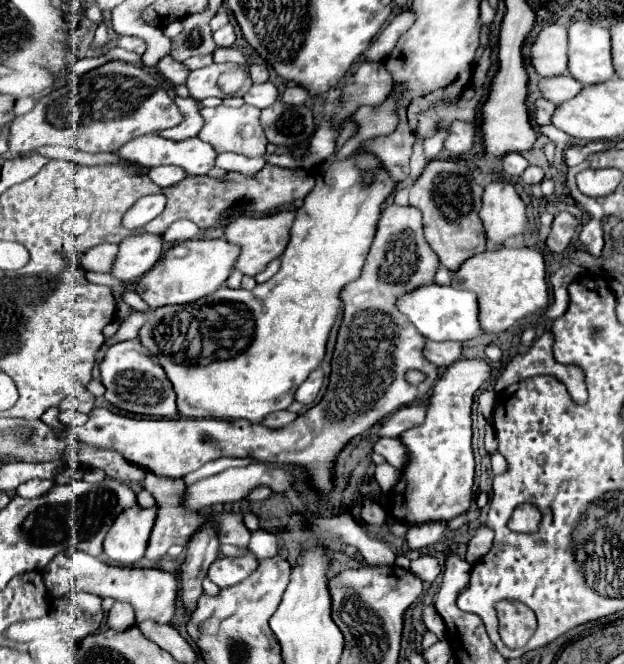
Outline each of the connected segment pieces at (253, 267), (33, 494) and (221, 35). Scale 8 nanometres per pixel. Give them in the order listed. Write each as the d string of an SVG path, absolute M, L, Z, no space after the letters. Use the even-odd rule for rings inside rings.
M280 212L274 216L264 216L264 218L254 218L254 216L238 216L232 222L224 226L224 238L236 246L240 246L240 256L236 260L236 270L246 274L246 276L256 276L266 268L266 264L274 258L280 258L284 252L288 238L290 238L290 228L294 224L294 212Z
M28 480L16 488L16 494L22 498L38 498L54 486L54 480Z
M226 24L214 32L216 46L232 46L234 40L236 40L236 32L232 24Z

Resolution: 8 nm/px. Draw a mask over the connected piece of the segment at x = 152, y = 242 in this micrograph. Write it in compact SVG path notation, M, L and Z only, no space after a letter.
M134 234L120 242L120 252L112 276L122 282L132 282L146 274L162 256L162 238L154 234Z

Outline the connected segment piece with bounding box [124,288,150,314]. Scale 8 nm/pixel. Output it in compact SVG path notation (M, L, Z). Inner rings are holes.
M126 288L126 294L124 294L124 300L126 300L134 310L138 310L138 312L142 312L142 314L148 314L148 312L150 312L150 306L148 306L136 292L132 292L132 290L128 290L128 288Z

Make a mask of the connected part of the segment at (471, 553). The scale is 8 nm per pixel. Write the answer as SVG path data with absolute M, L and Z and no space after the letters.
M480 526L478 532L476 532L476 536L468 544L466 562L468 564L476 564L480 558L484 558L484 554L490 550L490 546L492 546L492 530Z

